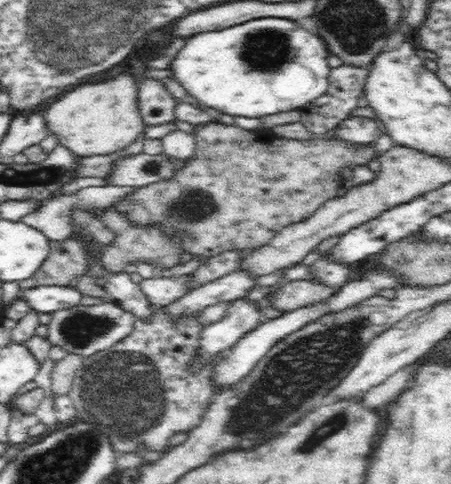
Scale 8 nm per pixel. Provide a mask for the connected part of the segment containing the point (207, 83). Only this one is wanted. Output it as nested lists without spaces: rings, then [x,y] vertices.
[[[258,18],[238,26],[230,26],[216,32],[204,32],[191,36],[178,52],[169,72],[197,102],[208,111],[220,111],[232,116],[262,118],[278,112],[302,109],[308,102],[319,99],[329,87],[328,48],[318,38],[304,30],[298,22],[286,18]]]

